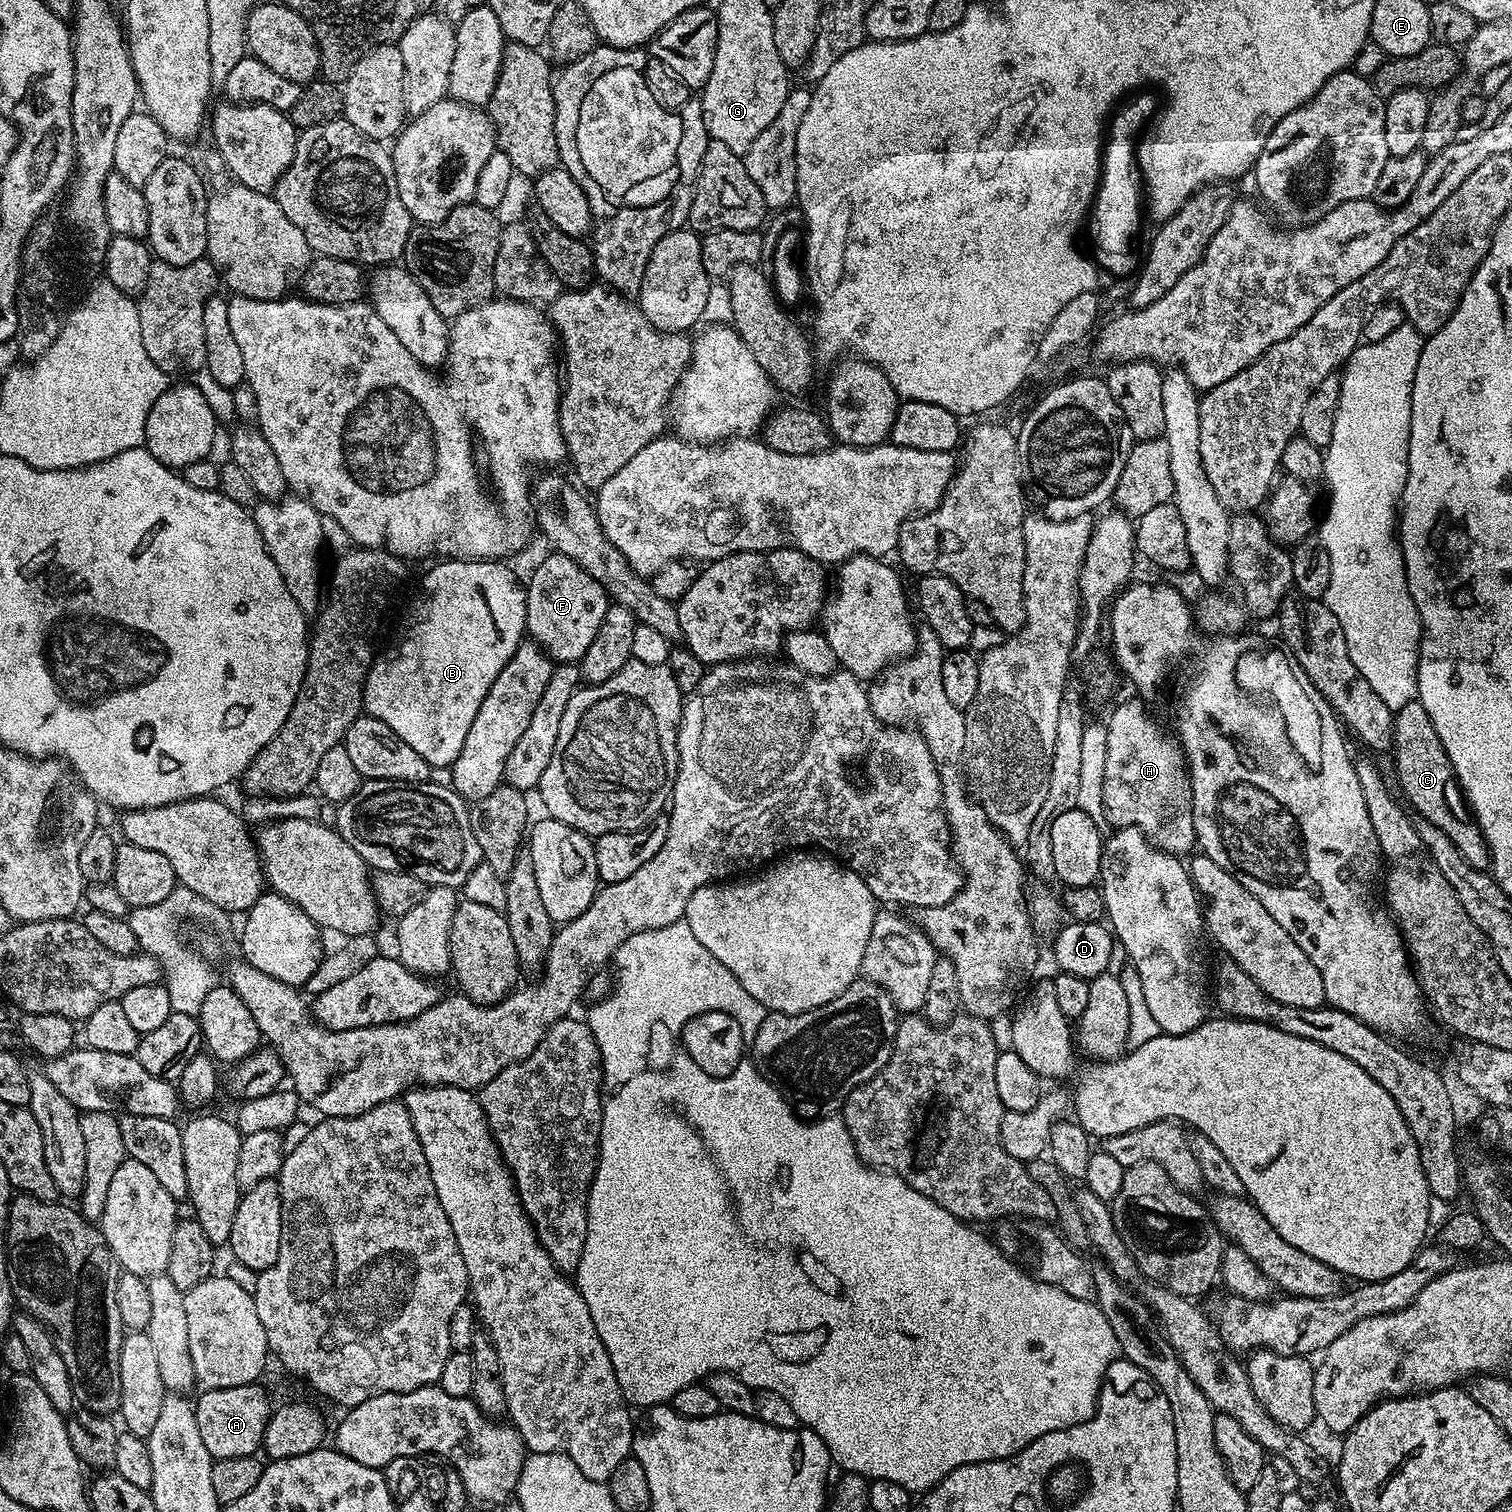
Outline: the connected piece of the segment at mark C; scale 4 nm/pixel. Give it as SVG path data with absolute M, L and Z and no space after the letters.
M1419 698L1395 709L1390 755L1396 767L1396 780L1400 783L1399 795L1406 801L1407 807L1419 819L1438 826L1438 830L1442 830L1442 834L1446 834L1446 838L1458 846L1458 854L1462 854L1470 866L1487 869L1492 863L1492 851L1484 841L1476 819L1472 817L1472 809L1460 790L1460 784L1450 766L1450 758L1446 758L1446 750L1442 750L1442 742L1434 731L1434 722L1430 722L1430 714L1426 714L1426 706L1422 706Z

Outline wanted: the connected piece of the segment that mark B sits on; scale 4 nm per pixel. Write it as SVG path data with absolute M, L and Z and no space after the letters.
M448 558L445 564L436 564L424 576L424 581L420 584L420 601L416 604L416 609L412 612L412 617L408 620L408 625L404 628L404 633L400 636L397 644L392 644L384 653L377 655L372 661L372 668L368 672L368 677L364 683L364 706L363 711L367 715L378 718L402 738L402 742L407 742L417 754L422 754L426 758L429 769L444 768L451 769L454 758L458 758L458 753L462 750L462 742L466 742L466 733L470 730L470 722L474 722L474 714L478 714L478 706L482 706L482 698L494 686L494 678L502 674L502 666L510 662L514 650L525 639L528 623L526 622L526 602L528 593L525 585L516 581L516 576L507 568L507 563L495 560L478 560L475 558Z

